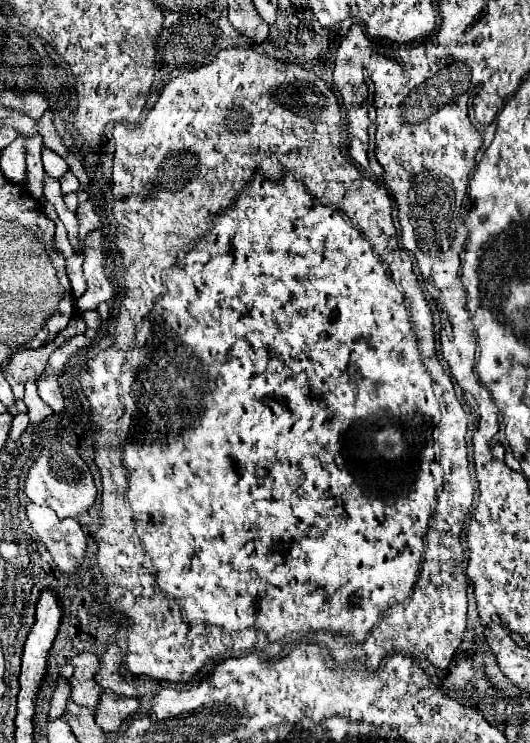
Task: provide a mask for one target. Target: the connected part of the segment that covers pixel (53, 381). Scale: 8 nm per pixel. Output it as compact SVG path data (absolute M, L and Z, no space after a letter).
M48 375L46 379L40 379L38 391L40 391L40 397L52 407L54 413L60 413L64 409L62 391L60 391L60 385L58 385L58 375Z

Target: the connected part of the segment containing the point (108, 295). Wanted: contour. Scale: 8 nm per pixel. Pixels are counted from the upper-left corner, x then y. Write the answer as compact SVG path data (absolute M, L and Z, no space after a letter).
M90 231L84 239L84 279L86 279L86 291L78 299L78 309L96 309L98 303L110 301L116 295L116 285L108 279L106 273L106 255L104 255L104 243L102 233Z

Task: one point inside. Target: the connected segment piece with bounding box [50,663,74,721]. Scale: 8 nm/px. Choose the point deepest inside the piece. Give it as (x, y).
(58, 702)

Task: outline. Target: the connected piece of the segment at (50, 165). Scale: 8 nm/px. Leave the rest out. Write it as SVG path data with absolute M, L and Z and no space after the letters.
M42 149L42 161L44 161L44 169L46 173L50 173L54 179L60 179L66 171L68 171L68 165L62 157L58 157L54 151L50 149Z

